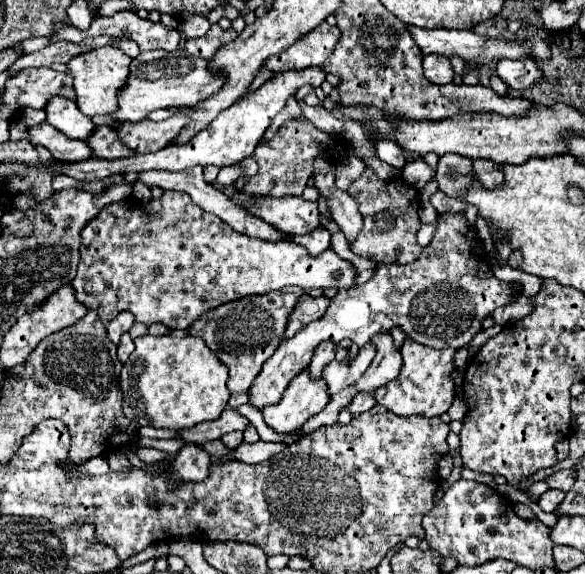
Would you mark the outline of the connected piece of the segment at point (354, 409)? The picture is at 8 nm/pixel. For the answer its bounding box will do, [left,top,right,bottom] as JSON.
[347,392,375,416]

